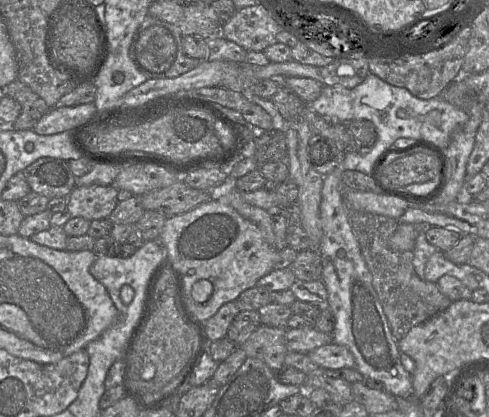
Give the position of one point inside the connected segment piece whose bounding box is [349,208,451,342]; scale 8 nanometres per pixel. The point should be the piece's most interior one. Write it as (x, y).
(407, 300)

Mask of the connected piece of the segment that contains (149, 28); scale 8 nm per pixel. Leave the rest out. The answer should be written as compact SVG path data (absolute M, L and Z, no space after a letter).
M147 14L134 33L129 56L136 68L148 79L175 78L194 69L201 62L185 54L182 38L183 34L177 26Z

